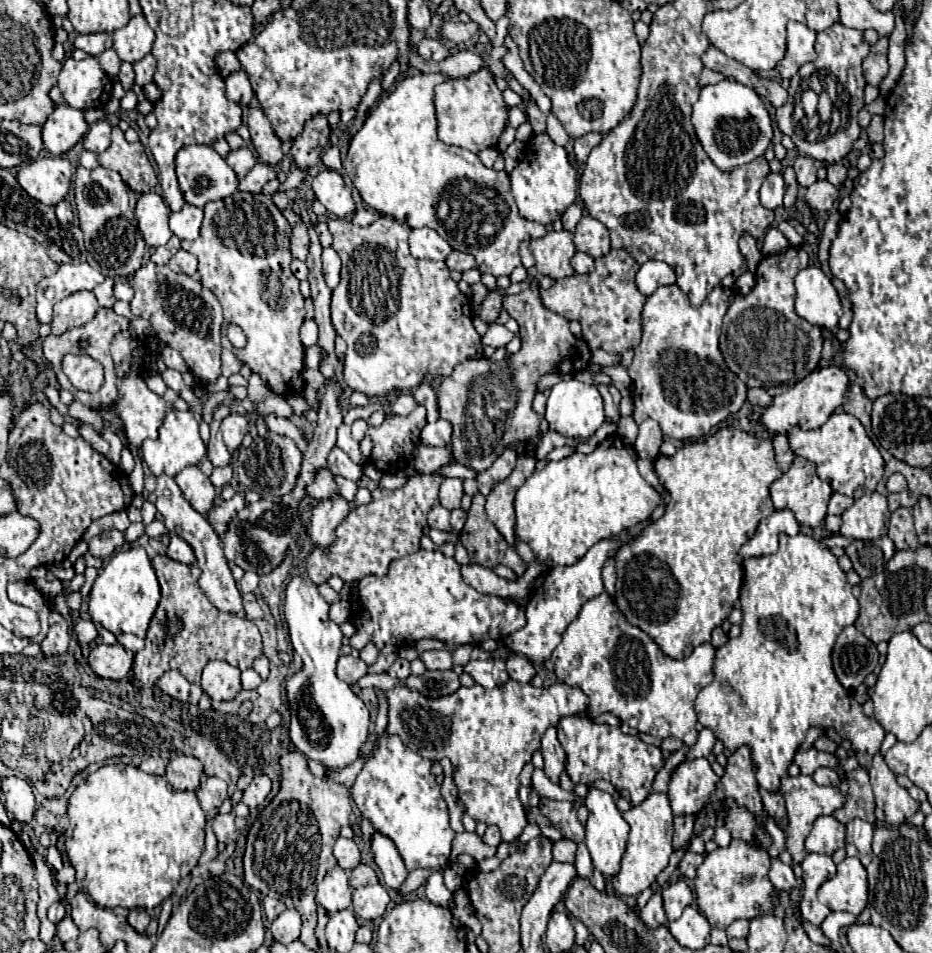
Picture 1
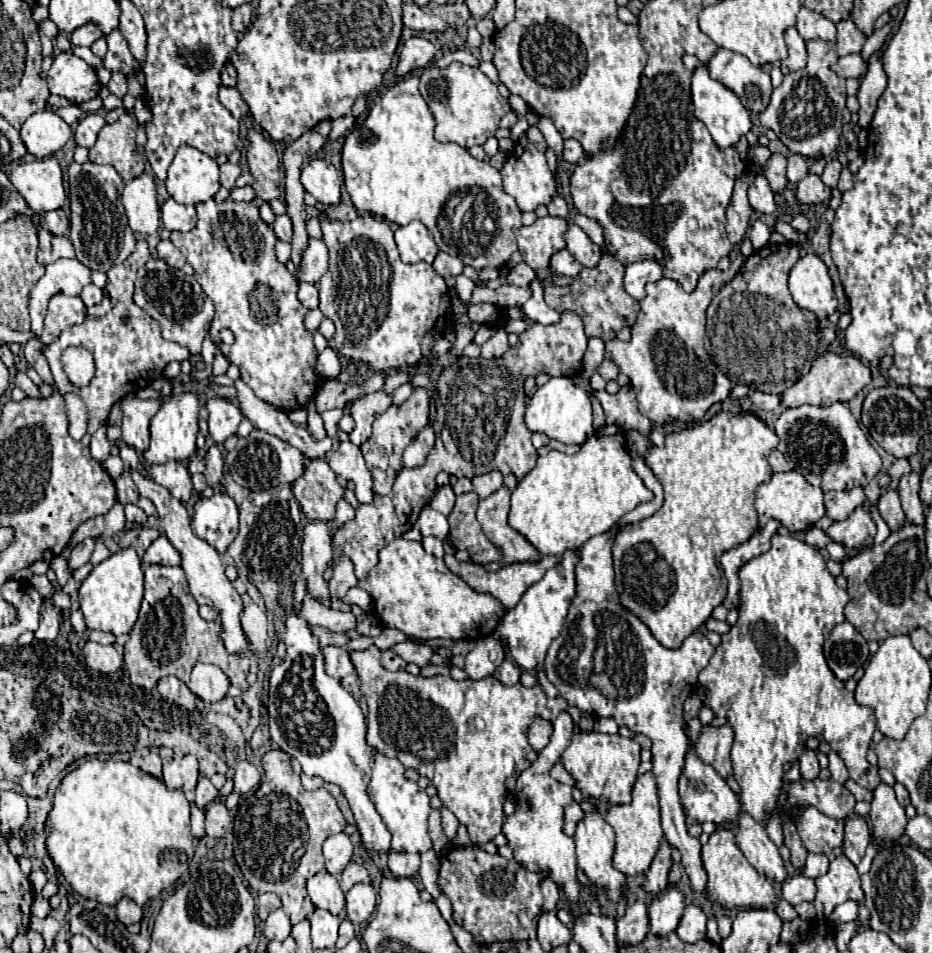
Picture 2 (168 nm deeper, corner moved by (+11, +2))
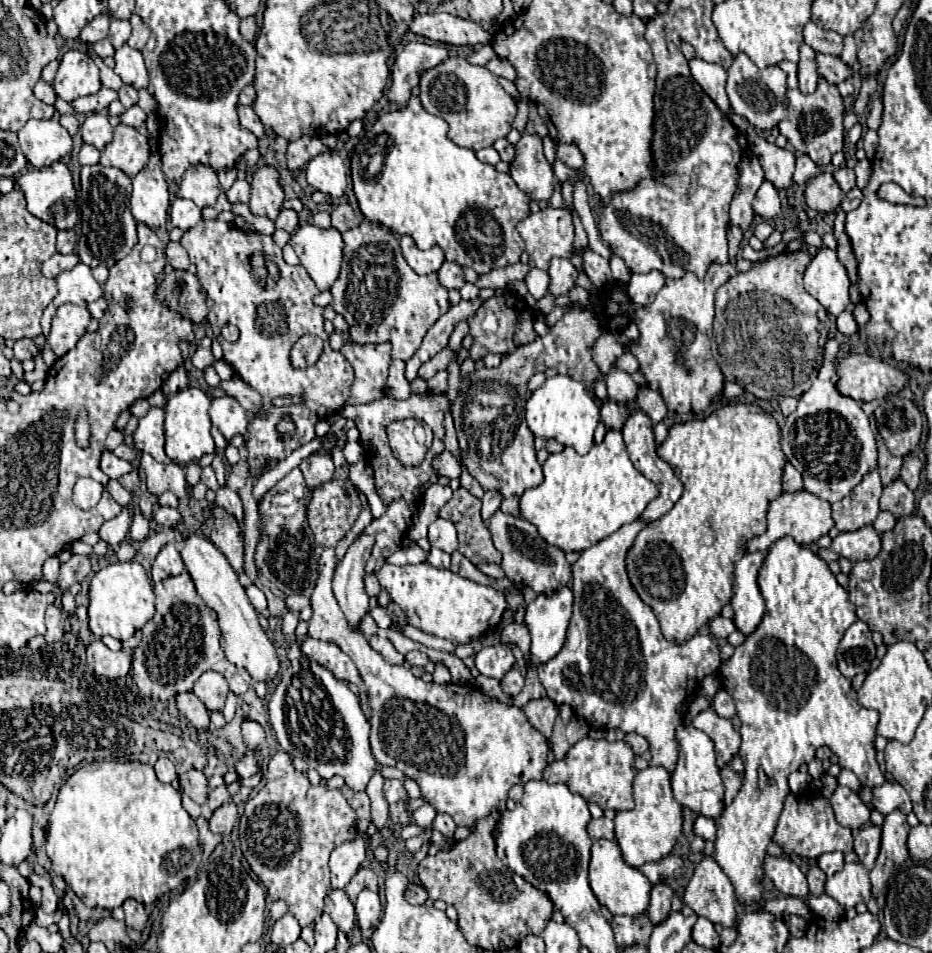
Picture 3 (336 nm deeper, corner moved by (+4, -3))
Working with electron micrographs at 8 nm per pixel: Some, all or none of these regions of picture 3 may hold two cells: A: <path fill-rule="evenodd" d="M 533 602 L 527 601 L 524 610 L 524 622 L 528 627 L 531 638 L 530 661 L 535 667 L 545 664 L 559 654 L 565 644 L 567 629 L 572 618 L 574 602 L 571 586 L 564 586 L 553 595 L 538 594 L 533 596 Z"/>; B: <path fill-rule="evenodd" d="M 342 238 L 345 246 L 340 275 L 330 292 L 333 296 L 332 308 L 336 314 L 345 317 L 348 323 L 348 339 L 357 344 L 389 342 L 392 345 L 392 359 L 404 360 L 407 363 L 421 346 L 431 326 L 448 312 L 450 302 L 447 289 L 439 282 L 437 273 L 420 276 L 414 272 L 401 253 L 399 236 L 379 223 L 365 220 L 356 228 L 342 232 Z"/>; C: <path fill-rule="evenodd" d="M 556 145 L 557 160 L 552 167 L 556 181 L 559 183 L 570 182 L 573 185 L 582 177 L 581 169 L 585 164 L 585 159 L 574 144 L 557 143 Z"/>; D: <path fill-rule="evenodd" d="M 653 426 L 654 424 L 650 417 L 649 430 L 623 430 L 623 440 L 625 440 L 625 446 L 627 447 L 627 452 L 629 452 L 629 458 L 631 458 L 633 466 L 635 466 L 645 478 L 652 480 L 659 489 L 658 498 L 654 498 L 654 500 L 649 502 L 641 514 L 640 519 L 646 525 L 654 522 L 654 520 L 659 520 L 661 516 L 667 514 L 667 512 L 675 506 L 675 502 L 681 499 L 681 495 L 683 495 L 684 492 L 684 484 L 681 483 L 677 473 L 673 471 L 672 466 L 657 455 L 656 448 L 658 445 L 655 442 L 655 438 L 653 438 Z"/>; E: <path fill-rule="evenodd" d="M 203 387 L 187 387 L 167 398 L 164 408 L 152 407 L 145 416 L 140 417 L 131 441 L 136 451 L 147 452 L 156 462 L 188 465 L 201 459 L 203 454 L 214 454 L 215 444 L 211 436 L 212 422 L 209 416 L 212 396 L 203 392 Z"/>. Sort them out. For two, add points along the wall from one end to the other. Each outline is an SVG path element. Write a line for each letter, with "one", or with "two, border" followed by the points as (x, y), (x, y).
A: one
B: one
C: two, border (557, 159), (568, 167), (572, 167), (580, 172)
D: one
E: two, border (164, 408), (164, 452), (172, 460)

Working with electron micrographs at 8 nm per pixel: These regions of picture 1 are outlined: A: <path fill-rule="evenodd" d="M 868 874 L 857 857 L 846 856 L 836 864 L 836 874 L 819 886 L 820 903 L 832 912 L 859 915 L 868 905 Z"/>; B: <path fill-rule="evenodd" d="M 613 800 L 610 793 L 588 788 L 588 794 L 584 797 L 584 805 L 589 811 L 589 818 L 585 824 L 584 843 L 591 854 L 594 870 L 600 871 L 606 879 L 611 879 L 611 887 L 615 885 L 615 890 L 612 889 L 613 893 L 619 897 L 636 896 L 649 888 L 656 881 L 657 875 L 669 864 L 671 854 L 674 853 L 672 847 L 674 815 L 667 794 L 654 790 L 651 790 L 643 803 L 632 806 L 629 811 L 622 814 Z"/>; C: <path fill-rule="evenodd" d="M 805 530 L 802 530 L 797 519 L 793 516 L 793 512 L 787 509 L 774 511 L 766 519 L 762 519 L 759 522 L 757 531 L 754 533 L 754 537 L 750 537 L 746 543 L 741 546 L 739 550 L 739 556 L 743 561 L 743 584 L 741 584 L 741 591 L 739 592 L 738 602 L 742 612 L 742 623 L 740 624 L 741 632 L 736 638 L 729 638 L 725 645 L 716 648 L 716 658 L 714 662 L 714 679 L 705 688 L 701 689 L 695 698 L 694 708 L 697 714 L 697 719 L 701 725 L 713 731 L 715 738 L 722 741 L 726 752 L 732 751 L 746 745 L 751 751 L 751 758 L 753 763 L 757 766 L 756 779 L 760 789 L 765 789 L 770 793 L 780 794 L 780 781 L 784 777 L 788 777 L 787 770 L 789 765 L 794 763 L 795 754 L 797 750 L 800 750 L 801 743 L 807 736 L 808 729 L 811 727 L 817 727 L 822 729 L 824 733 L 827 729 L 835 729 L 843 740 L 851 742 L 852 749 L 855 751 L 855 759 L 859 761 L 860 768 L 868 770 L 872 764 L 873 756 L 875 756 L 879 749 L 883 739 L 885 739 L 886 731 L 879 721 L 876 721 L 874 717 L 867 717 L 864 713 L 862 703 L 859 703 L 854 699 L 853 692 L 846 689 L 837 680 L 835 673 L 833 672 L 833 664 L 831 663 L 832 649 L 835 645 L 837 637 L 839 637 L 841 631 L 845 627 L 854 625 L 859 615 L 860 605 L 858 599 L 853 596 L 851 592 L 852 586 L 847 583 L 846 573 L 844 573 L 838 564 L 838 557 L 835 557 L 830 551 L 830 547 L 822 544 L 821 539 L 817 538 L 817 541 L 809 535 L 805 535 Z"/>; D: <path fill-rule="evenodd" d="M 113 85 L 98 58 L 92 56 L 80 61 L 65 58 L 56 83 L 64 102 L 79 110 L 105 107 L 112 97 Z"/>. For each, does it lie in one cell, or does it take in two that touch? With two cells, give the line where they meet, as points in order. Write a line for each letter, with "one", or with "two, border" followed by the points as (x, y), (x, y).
A: one
B: two, border (622, 814), (629, 830), (619, 870), (610, 878)
C: two, border (802, 530), (794, 535), (783, 532), (779, 536), (775, 552), (752, 556), (743, 562)
D: one

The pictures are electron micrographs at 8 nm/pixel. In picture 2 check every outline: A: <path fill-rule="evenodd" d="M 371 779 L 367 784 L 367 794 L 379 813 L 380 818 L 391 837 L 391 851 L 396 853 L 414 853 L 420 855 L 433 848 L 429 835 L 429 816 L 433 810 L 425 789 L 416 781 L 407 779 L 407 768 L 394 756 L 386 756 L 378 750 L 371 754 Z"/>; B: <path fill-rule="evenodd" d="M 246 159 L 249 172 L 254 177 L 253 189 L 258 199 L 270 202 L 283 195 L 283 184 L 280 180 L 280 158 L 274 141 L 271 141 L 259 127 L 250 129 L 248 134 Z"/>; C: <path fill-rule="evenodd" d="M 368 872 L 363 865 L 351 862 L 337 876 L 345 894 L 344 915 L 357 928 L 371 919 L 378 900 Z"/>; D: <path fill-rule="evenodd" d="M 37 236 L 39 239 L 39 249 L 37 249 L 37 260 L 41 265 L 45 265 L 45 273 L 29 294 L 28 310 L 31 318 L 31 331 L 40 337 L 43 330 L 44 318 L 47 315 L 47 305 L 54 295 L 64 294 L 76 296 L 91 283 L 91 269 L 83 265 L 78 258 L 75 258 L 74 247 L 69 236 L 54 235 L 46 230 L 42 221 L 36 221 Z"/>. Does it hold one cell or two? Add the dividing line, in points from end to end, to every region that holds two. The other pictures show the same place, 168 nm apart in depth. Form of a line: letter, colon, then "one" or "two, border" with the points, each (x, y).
A: one
B: one
C: two, border (369, 882), (357, 882), (344, 893)
D: two, border (74, 258), (63, 257), (45, 265)

